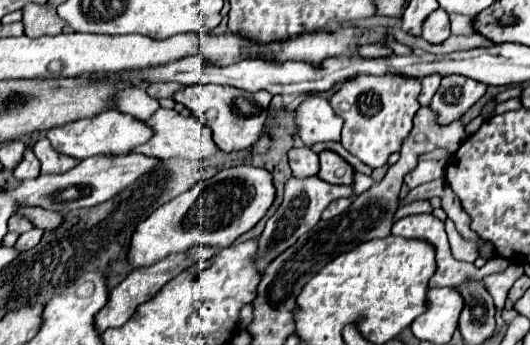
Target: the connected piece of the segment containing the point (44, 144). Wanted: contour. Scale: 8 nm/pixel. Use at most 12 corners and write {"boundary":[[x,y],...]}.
{"boundary":[[46,137],[34,145],[42,173],[64,173],[80,161],[56,153]]}

